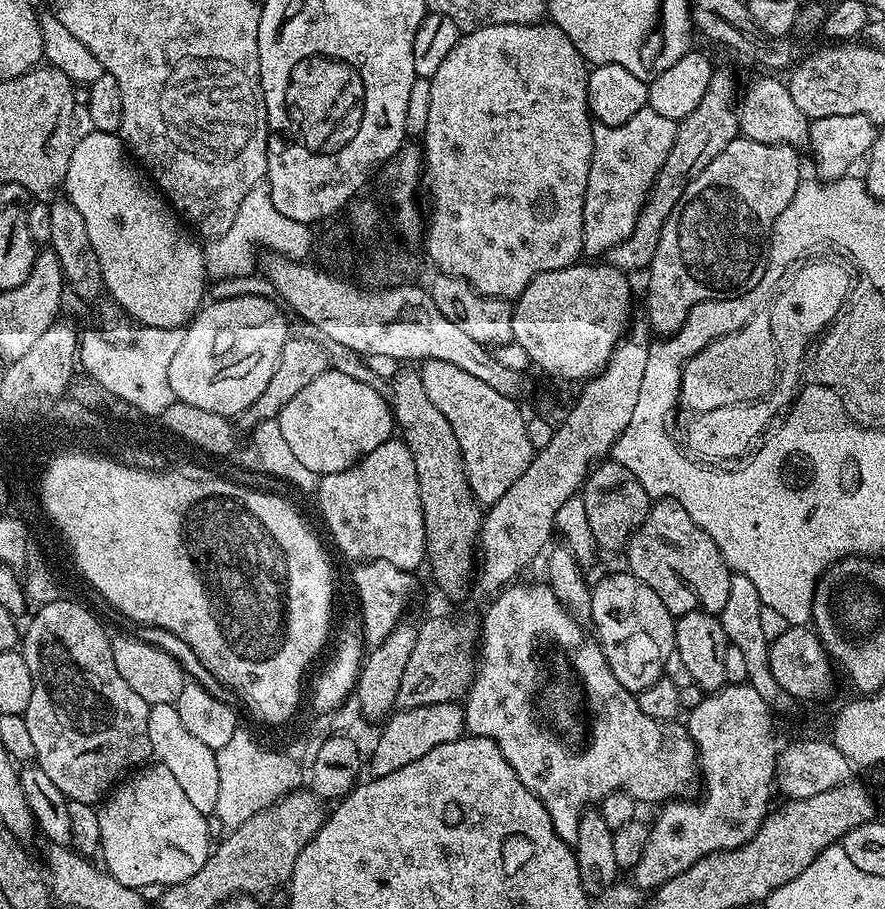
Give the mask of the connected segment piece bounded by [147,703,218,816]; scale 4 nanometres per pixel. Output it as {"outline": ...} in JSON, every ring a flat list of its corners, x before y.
{"outline":[[170,703,151,705,147,718,150,746,157,763,170,771,186,792,186,798,197,807,198,812,210,816,215,813,218,798,218,766,215,749,203,745,186,729,177,708]]}

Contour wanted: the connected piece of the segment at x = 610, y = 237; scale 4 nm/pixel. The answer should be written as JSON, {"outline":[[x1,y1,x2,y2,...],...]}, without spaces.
{"outline":[[645,106,642,110,638,110,638,114,634,114,634,118,630,118,630,122,622,122,622,126,606,126,599,122,592,125,592,137,594,138,594,146,592,147,592,157,590,158,590,178,586,182,586,202,584,203,584,233,582,234,582,242,584,243,583,255,588,258,603,257,614,246,618,246,622,242,626,242,626,238,630,238,630,234,634,234,634,226,638,222,638,214,642,210,642,206,648,201,648,195,652,192,654,182,658,178,658,174,662,170,662,166,666,162,666,156,670,154,670,146,674,146,674,138,676,137,677,121,670,118,662,118,662,114,658,114,653,108]]}

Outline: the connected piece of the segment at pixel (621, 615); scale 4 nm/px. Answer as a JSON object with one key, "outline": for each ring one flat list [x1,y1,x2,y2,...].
{"outline":[[627,570,602,577,591,589,590,624,596,627,595,639,600,641,600,649,615,678,635,694,654,686,665,675,664,667,676,651,676,620,672,612,662,606,662,598,646,582]]}

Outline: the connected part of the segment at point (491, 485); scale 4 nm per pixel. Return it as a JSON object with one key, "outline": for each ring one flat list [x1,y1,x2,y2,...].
{"outline":[[426,360,419,365,418,371,430,402,442,410,446,422,450,422,454,430,454,438,458,438,470,490,481,505,498,502,498,498,522,478,534,455,527,436,526,416,516,405,519,403,511,396,498,394,498,390,490,390,486,382,478,382,474,374,466,374,466,370,450,366,450,362]]}

